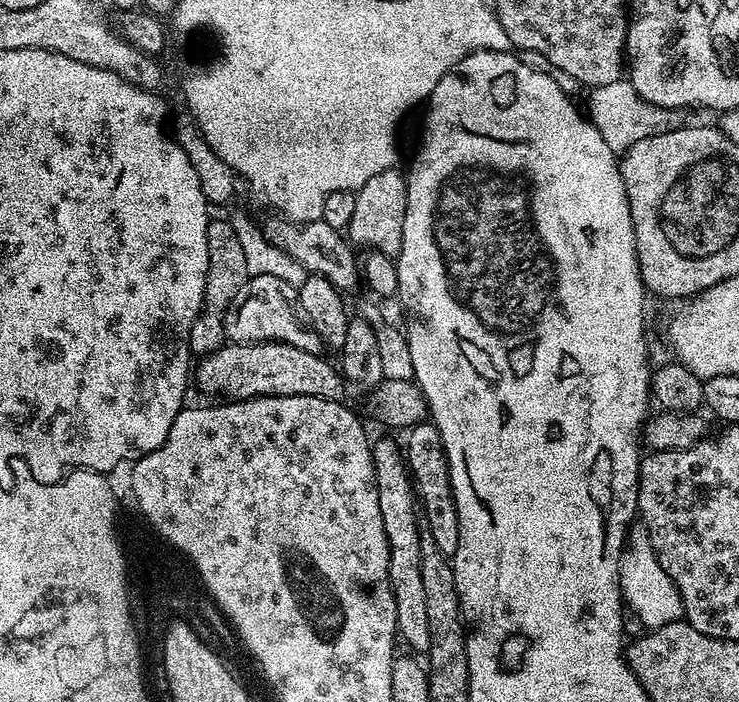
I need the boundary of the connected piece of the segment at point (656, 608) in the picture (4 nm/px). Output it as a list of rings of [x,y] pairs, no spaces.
[[[642,522],[633,523],[628,529],[624,553],[620,555],[620,595],[624,597],[631,615],[633,612],[648,630],[666,626],[684,615],[684,603],[678,586],[674,586],[670,574],[662,570],[662,562],[658,562],[646,526]]]

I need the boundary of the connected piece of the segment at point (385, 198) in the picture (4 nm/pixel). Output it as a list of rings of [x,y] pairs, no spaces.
[[[399,167],[382,170],[382,174],[374,174],[374,178],[370,178],[370,182],[357,188],[354,193],[356,201],[352,204],[352,217],[348,220],[348,228],[346,227],[347,239],[361,249],[364,247],[364,250],[375,250],[395,258],[400,253],[402,246],[402,222],[406,218],[407,189],[408,182],[405,173]]]

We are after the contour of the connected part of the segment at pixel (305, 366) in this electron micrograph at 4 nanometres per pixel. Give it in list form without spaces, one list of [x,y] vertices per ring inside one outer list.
[[[267,340],[261,344],[225,343],[223,348],[203,357],[194,368],[194,384],[212,398],[223,398],[225,401],[253,400],[256,396],[317,396],[327,400],[343,401],[346,381],[337,365],[323,360],[323,355],[298,350],[298,346],[280,344],[277,340]]]

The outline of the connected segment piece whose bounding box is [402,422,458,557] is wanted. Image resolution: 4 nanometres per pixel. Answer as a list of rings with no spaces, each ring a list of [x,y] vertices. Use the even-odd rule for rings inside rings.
[[[425,422],[407,429],[406,436],[408,441],[403,441],[402,447],[404,458],[408,461],[408,470],[412,473],[419,511],[430,526],[438,550],[452,557],[454,550],[458,550],[458,506],[454,506],[454,490],[450,486],[450,466],[442,446],[442,434],[438,434],[435,424]]]

